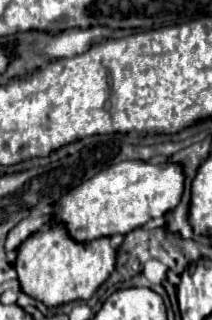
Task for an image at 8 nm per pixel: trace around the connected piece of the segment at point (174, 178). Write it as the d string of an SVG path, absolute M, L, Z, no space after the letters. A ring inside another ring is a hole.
M124 161L98 171L94 177L62 195L52 221L66 225L68 235L76 243L94 241L98 237L126 235L148 223L148 219L160 219L172 211L180 203L182 191L184 175L174 163L150 165L144 161Z

